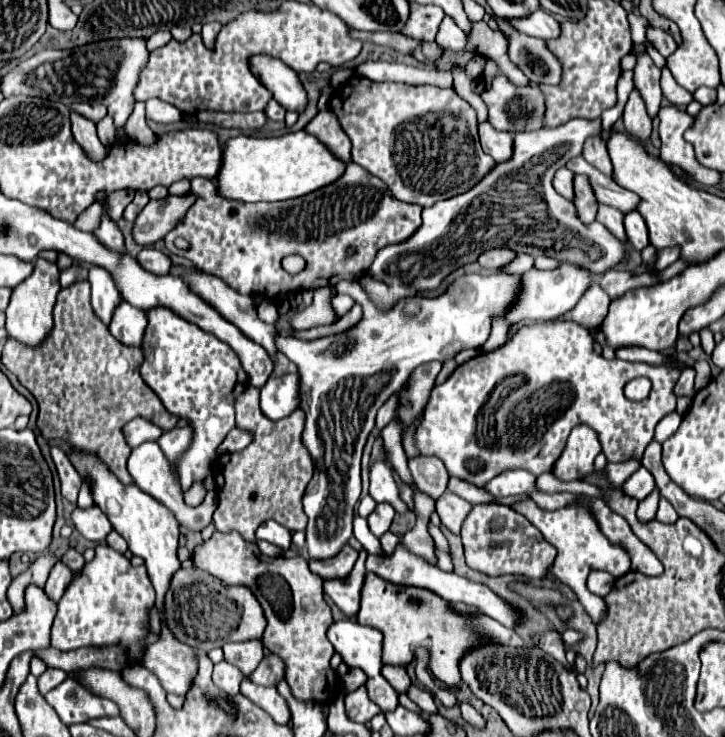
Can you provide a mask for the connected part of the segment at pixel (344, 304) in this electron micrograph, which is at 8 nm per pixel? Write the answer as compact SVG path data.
M336 294L332 298L332 308L334 308L334 312L338 316L344 316L352 308L352 304L354 304L354 300L350 296L346 296L346 294Z

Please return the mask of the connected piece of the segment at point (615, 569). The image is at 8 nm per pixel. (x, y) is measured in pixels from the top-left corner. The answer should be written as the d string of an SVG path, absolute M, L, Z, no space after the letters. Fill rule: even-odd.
M520 500L520 502L514 502L510 508L514 508L518 514L526 516L542 532L542 536L558 550L556 562L552 566L554 580L558 580L558 582L570 586L570 590L574 590L580 606L592 618L594 624L600 622L602 618L606 618L606 602L596 600L597 596L592 596L588 592L586 578L592 570L604 570L604 572L612 574L614 578L620 578L622 574L630 572L632 562L630 562L628 550L622 544L608 542L608 538L602 534L592 510L588 508L588 504L586 502L576 502L576 504L564 506L564 508L554 510L554 512L546 512L546 510L538 508L532 500Z

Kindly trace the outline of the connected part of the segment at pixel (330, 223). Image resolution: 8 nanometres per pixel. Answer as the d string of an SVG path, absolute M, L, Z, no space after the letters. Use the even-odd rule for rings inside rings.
M354 162L348 164L344 176L334 184L286 202L230 202L228 198L218 198L216 184L206 178L194 178L192 194L198 194L198 198L194 206L190 206L190 210L186 212L186 218L182 218L182 222L164 238L166 248L176 256L188 258L202 272L222 278L230 288L238 290L240 294L250 296L264 294L266 298L276 298L278 292L288 294L300 290L314 290L320 286L336 286L340 280L358 280L362 278L362 274L368 272L370 262L374 262L374 254L378 254L382 246L404 242L422 224L422 208L418 204L406 204L396 200L380 178L372 176ZM176 238L188 240L190 248L180 250L174 244ZM348 248L354 250L352 256L348 256ZM288 254L300 254L306 260L306 268L294 276L284 272L280 262Z

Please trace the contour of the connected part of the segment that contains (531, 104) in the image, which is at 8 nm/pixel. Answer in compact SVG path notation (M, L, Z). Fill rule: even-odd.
M496 74L490 82L490 86L484 88L482 100L488 106L488 122L496 130L516 134L516 132L524 132L524 130L540 130L542 128L542 116L546 112L546 100L542 98L542 92L536 86L516 88L508 78L502 78L502 74Z

